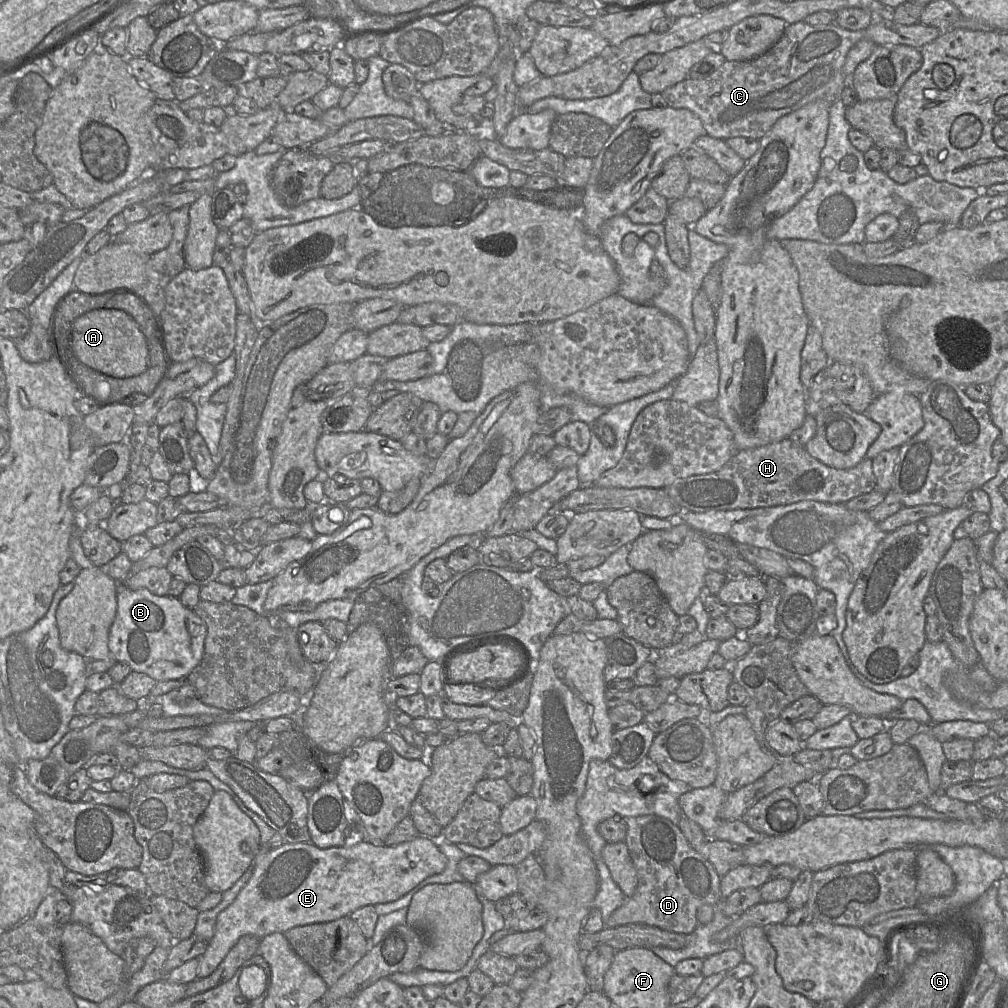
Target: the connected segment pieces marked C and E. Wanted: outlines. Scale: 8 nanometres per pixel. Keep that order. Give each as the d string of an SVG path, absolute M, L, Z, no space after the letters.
M875 17L874 22L866 29L851 31L835 23L827 25L810 25L804 21L787 24L779 41L766 53L746 61L726 60L720 68L705 79L690 77L666 88L662 95L667 105L672 108L689 109L702 121L706 133L712 137L727 140L734 137L745 137L760 140L783 116L801 109L816 100L825 100L832 104L839 99L846 85L843 65L849 50L860 40L870 40L876 45L907 45L920 49L937 38L942 28L925 25L921 22L903 25L894 22L890 17Z
M423 835L395 846L375 846L363 841L351 847L322 849L312 843L285 843L278 848L261 851L253 861L254 869L247 883L234 901L217 916L214 935L199 957L197 978L211 975L244 935L261 939L272 933L284 934L296 926L325 923L349 916L363 906L395 901L427 877L441 873L446 863L447 859L436 842Z

